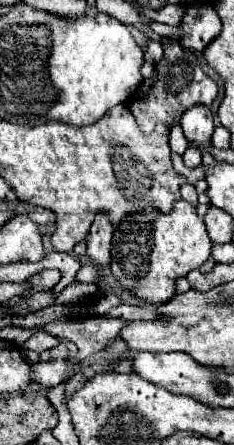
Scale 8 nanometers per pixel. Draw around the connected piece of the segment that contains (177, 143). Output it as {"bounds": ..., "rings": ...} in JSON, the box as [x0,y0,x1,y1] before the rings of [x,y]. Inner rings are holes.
{"bounds":[170,123,188,155],"rings":[[[174,123],[172,129],[170,129],[170,147],[172,147],[174,153],[180,153],[180,155],[182,155],[182,153],[186,151],[186,147],[188,147],[180,123]]]}

